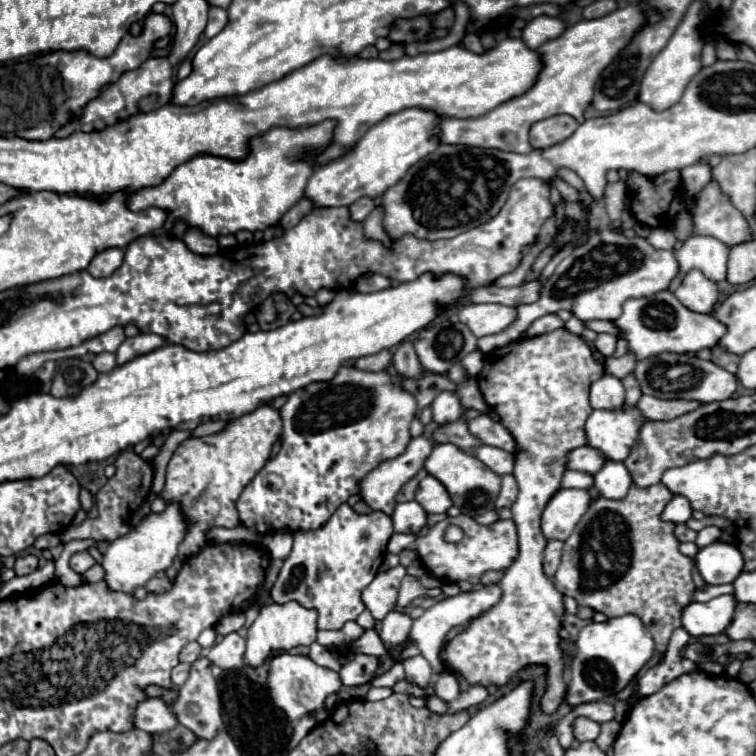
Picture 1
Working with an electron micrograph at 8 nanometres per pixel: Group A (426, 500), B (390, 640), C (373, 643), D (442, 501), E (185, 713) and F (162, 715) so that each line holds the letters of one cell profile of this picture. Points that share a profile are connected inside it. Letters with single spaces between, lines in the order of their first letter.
A D
B
C
E
F

